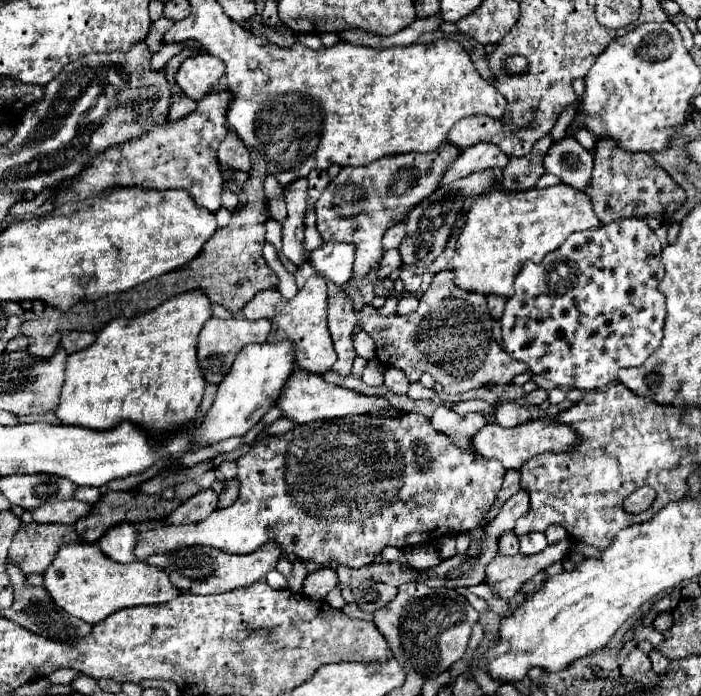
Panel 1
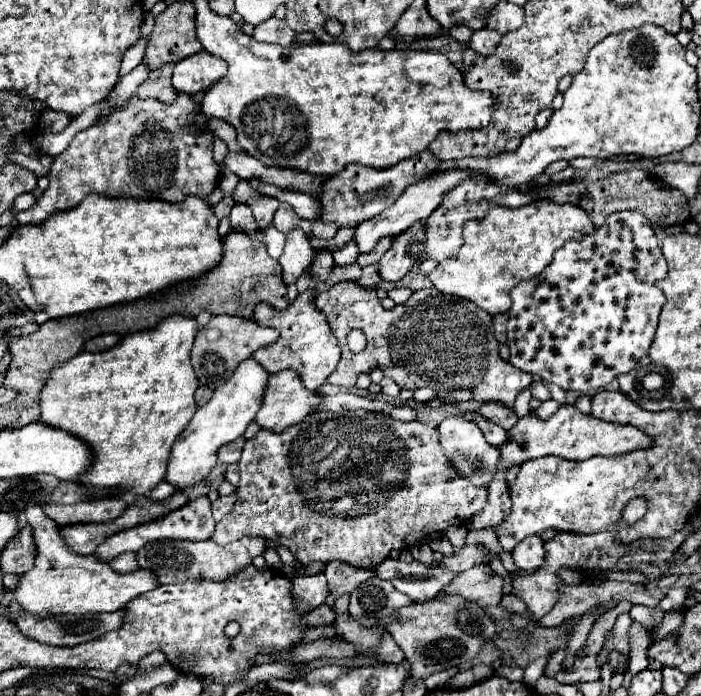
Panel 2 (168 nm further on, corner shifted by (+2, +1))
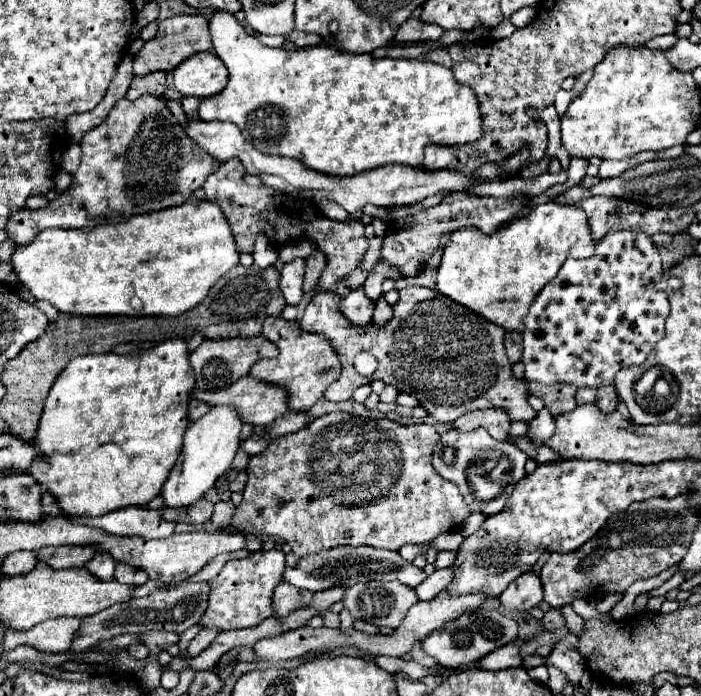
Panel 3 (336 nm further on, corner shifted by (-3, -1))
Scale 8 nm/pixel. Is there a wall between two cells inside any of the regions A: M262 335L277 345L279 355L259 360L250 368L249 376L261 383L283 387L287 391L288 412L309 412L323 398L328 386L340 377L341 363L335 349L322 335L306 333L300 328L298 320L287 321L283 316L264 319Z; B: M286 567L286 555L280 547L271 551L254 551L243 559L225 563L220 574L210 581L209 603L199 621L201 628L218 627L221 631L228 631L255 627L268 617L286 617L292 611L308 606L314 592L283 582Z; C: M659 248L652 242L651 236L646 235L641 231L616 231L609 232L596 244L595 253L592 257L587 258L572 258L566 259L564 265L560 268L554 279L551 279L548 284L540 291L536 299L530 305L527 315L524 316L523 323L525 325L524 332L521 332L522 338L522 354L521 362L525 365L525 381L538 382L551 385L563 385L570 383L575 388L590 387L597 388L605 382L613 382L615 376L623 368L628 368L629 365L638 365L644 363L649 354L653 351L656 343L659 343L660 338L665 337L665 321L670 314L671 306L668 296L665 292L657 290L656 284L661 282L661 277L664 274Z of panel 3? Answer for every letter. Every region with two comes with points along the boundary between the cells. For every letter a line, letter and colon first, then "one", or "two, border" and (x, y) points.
A: one
B: two, border (282, 582), (273, 589), (271, 594), (273, 615)
C: one

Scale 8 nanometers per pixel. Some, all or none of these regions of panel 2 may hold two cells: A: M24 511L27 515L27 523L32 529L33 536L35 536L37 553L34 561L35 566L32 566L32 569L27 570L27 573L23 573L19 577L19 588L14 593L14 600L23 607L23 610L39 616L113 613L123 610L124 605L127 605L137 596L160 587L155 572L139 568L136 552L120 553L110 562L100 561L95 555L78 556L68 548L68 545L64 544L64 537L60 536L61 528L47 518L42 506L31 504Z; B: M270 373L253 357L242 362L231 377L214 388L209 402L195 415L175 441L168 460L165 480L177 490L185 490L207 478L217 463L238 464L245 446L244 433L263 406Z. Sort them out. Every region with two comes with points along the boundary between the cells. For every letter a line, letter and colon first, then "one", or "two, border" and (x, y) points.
A: two, border (109, 562), (108, 564), (117, 572), (129, 572), (138, 568)
B: two, border (243, 436), (238, 436), (223, 444), (216, 451), (218, 462)

